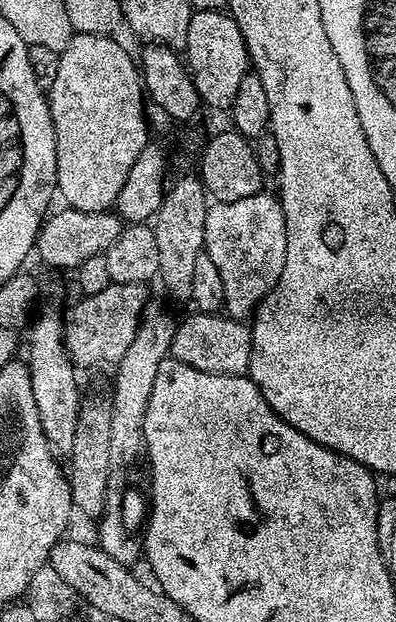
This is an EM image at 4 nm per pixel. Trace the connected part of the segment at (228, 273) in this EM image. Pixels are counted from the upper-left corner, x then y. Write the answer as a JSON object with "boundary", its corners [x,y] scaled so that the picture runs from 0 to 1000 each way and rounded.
{"boundary":[[[659,309],[621,315],[621,322],[545,325],[528,330],[520,341],[520,373],[515,375],[515,407],[540,418],[551,444],[561,444],[566,465],[566,498],[573,510],[626,514],[639,510],[657,484],[687,469],[712,444],[712,424],[722,424],[722,347],[712,328],[694,310]]]}

